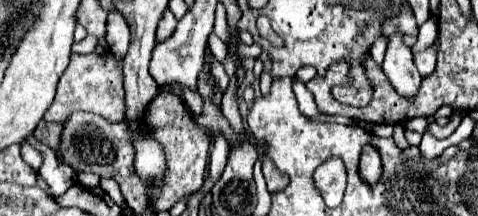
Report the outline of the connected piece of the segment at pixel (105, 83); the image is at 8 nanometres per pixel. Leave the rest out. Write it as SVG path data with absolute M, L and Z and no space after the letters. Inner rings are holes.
M94 52L92 54L72 54L68 70L64 70L64 74L58 82L56 98L54 98L52 106L46 110L44 120L64 124L64 118L68 118L68 114L78 112L78 110L104 116L104 120L108 120L108 122L122 122L124 120L122 66L114 60L112 54L108 60L98 58Z

